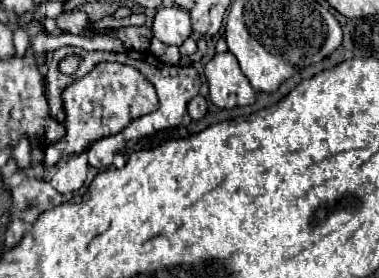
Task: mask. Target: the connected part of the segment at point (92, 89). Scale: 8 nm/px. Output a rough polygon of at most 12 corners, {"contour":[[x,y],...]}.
{"contour":[[100,62],[64,90],[66,136],[48,166],[84,152],[94,126],[154,112],[154,86],[134,66]]}

